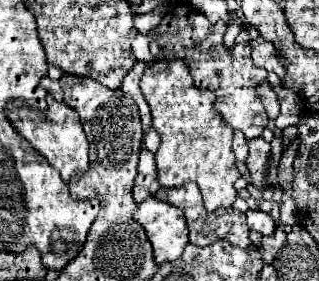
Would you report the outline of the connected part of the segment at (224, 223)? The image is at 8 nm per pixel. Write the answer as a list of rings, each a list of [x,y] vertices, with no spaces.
[[[185,183],[175,189],[167,189],[167,187],[161,187],[159,193],[155,193],[157,199],[163,199],[175,207],[179,207],[183,213],[185,213],[185,219],[187,219],[187,229],[189,229],[189,241],[191,245],[197,245],[197,247],[205,247],[205,245],[211,245],[219,239],[227,239],[231,245],[239,247],[239,249],[255,249],[255,245],[249,241],[249,229],[247,229],[247,223],[243,221],[243,213],[235,211],[235,209],[219,209],[215,213],[207,213],[207,209],[204,208],[202,196],[199,191],[199,187],[195,183]]]

